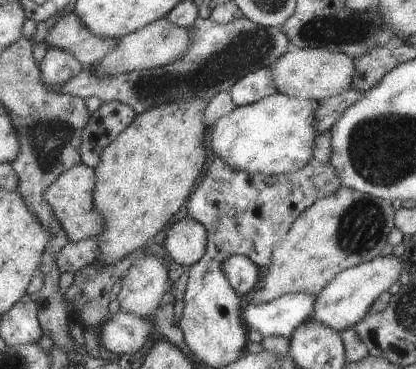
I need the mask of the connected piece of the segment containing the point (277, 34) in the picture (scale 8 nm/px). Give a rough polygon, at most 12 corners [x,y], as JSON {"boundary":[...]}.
{"boundary":[[197,18],[189,47],[157,69],[89,69],[57,93],[137,114],[211,99],[292,48],[279,27]]}

